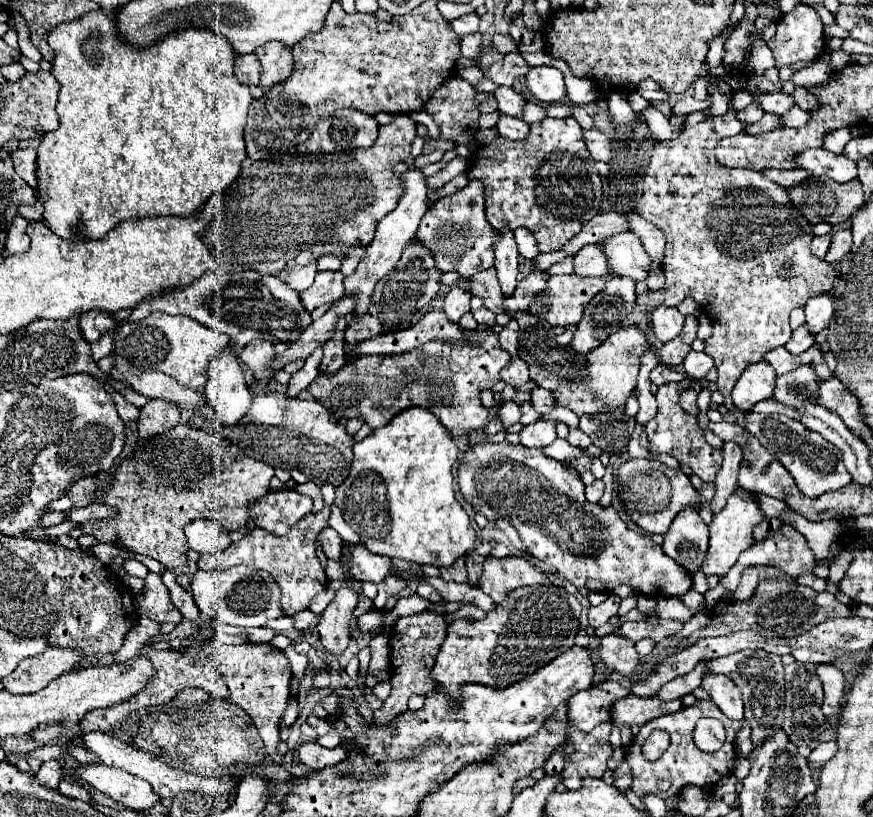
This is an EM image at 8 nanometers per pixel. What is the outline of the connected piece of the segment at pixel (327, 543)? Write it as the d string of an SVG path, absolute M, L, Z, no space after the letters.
M325 527L321 533L319 533L319 541L321 541L321 547L327 555L327 559L333 559L333 561L339 561L341 559L341 547L343 547L343 539L339 537L339 533L331 527Z

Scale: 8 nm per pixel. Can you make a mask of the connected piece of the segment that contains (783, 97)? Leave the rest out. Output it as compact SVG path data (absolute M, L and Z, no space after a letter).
M777 91L777 93L761 95L761 97L759 97L759 105L761 105L765 111L769 111L769 113L785 115L785 113L795 105L795 99L793 99L791 93Z

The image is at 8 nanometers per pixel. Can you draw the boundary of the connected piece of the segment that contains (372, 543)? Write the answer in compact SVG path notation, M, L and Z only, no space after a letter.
M403 409L397 417L393 417L393 421L389 421L389 425L385 425L385 429L375 429L369 437L365 437L363 441L353 445L355 457L353 457L353 463L351 463L351 471L349 471L347 479L335 489L335 505L341 509L347 525L351 525L359 533L359 537L363 539L365 547L371 553L385 555L385 557L391 557L391 559L405 559L405 561L415 561L415 563L423 563L423 565L433 565L433 567L447 567L455 559L469 553L471 547L475 545L475 539L477 539L467 511L457 503L455 493L453 493L453 465L457 461L457 453L459 453L459 449L453 443L449 431L441 425L441 421L437 421L437 417L433 417L433 413L429 413L425 409Z

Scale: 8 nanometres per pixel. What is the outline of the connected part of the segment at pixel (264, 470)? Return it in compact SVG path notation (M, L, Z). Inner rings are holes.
M177 425L177 429L169 429L165 437L157 437L157 441L149 441L141 453L133 453L127 457L117 471L113 473L111 485L103 491L103 503L107 507L117 509L119 513L111 519L97 519L87 521L79 525L83 535L91 535L97 539L97 543L111 543L121 549L127 549L131 553L147 555L157 561L161 561L169 571L183 567L187 563L187 539L183 533L183 527L195 519L213 519L219 521L229 531L247 533L255 527L249 505L253 501L259 501L269 493L269 481L275 475L275 469L245 457L239 453L239 449L231 443L227 443L221 437L209 435L201 429L189 427L189 425Z

